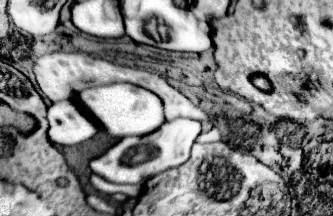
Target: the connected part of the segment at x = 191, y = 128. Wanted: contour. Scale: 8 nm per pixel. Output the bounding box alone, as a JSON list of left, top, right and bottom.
[90,118,200,185]

